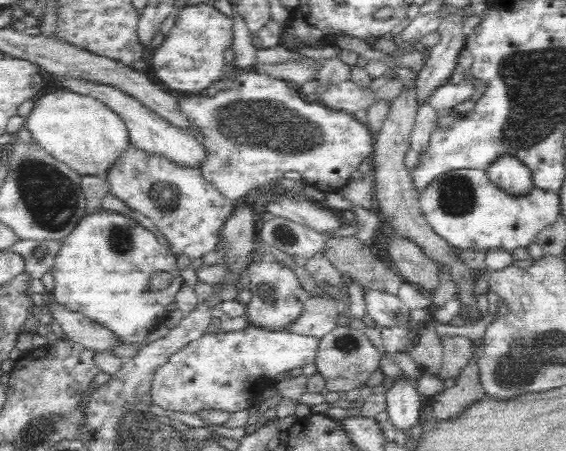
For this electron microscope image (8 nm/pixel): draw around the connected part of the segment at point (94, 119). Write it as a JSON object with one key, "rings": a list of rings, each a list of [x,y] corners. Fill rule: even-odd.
{"rings":[[[66,89],[48,93],[36,101],[24,125],[47,154],[81,176],[108,174],[131,143],[124,120],[110,107],[88,95]]]}

